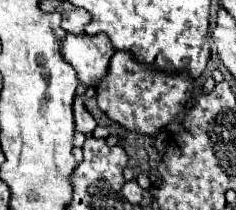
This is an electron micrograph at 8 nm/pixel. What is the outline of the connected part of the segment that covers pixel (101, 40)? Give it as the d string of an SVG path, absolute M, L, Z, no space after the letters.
M104 33L98 35L66 35L62 41L62 57L76 69L78 79L86 87L96 87L110 65L114 49Z

